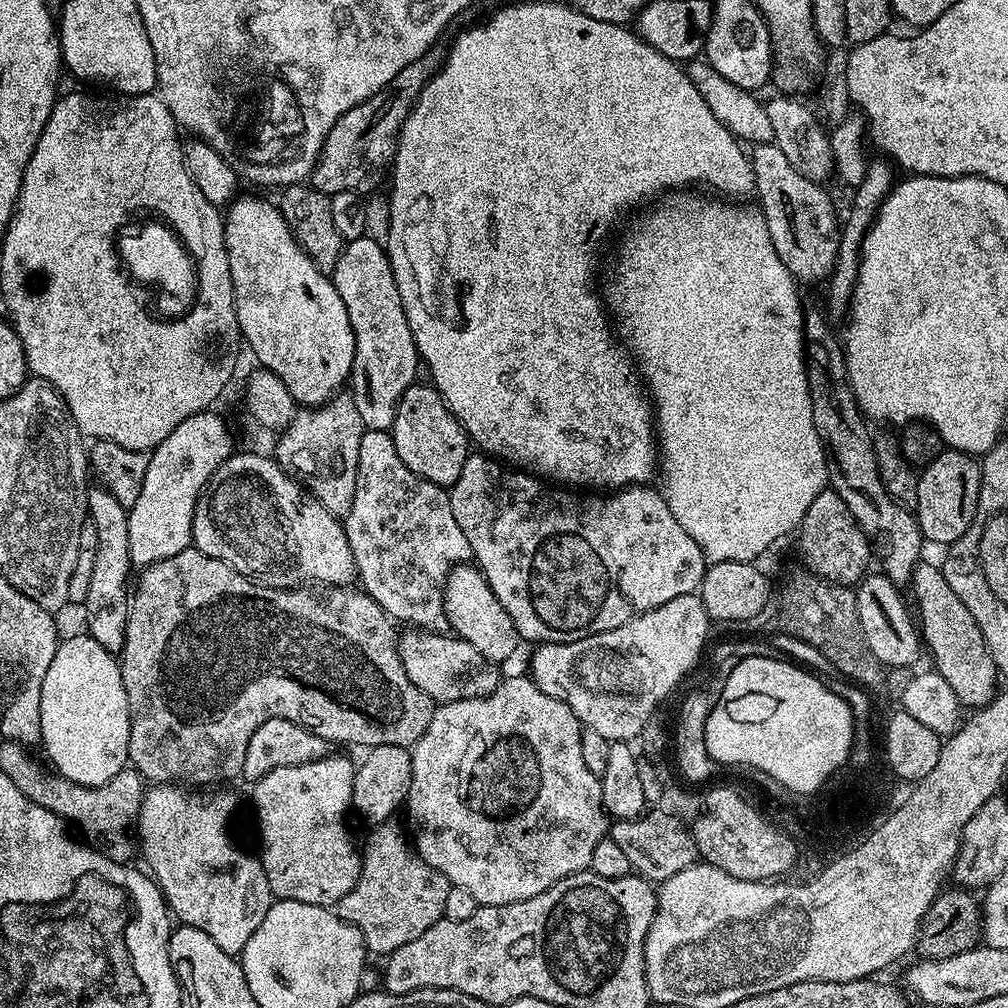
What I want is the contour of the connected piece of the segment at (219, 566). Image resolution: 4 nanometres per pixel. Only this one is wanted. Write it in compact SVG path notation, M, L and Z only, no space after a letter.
M189 546L170 558L149 564L139 575L140 582L137 586L135 583L134 595L130 600L124 650L119 653L118 659L122 686L126 686L126 702L130 714L128 759L131 767L135 768L145 781L153 785L216 786L219 785L216 784L219 780L243 777L246 746L250 746L254 730L258 730L262 722L270 722L274 718L301 724L333 745L361 744L364 750L371 750L383 744L411 749L422 738L426 726L430 726L434 701L422 694L422 690L418 690L414 682L410 682L406 675L406 666L402 664L400 657L397 629L392 629L393 621L367 592L338 584L269 588L267 584L261 584L253 577L243 576L225 560L202 554L194 546Z

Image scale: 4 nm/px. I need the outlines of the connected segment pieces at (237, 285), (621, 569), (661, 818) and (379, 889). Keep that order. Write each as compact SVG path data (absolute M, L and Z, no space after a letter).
M240 194L227 205L223 217L236 317L243 343L252 347L259 367L282 378L282 386L290 390L297 405L324 404L349 383L354 362L354 330L346 306L342 306L342 298L338 298L338 290L292 237L290 226L273 201L271 204L260 196Z
M470 454L462 466L462 474L458 474L458 478L452 483L448 492L450 510L454 510L454 522L462 526L462 534L466 534L466 542L470 542L475 567L479 568L486 578L490 590L494 590L498 602L502 602L506 614L510 614L521 641L533 640L533 645L536 646L578 642L587 636L614 630L643 612L654 610L674 598L691 596L699 589L706 567L702 550L698 542L694 542L694 538L690 538L690 534L682 530L678 518L670 514L670 506L655 487L652 489L652 486L629 486L613 491L611 494L577 494L572 490L548 492L547 487L549 488L549 485L541 477L534 476L531 472L505 466L499 459L487 454Z
M655 810L645 811L644 815L633 820L617 820L611 825L610 839L626 853L630 858L633 869L649 882L663 882L674 878L674 874L682 874L682 870L689 868L691 864L697 863L698 853L696 843L692 837L689 825L683 824L680 816L671 816Z
M396 818L383 820L371 829L368 841L362 844L358 882L354 882L354 890L350 890L346 898L334 905L336 915L350 922L350 926L354 926L362 934L365 949L369 953L377 952L381 958L391 956L394 950L398 950L398 946L406 946L406 942L414 942L414 938L421 936L425 930L430 930L434 922L444 919L446 894L450 887L448 879L419 856L410 843L405 825L400 825L398 821Z

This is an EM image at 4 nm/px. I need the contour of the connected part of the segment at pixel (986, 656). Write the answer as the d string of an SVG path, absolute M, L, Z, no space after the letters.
M927 562L917 564L910 581L911 588L916 599L914 612L918 617L918 631L923 647L932 651L935 671L950 682L950 690L954 690L965 709L985 708L998 695L998 673L994 658L990 658L990 650L982 638L982 630L978 630L978 622L974 622L970 610L966 610L965 604L958 599L958 594L950 590L943 571L937 565L935 568Z

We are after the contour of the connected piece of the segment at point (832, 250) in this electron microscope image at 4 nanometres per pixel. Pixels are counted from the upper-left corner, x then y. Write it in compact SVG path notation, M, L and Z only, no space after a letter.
M758 144L751 149L750 159L754 170L754 182L756 183L755 195L760 196L758 207L766 218L766 226L770 230L770 242L774 242L774 250L778 250L778 258L790 270L790 274L801 285L816 284L827 281L836 266L838 250L840 249L841 221L836 220L836 208L828 197L827 187L823 183L816 183L790 166L789 159L782 154L777 144Z

